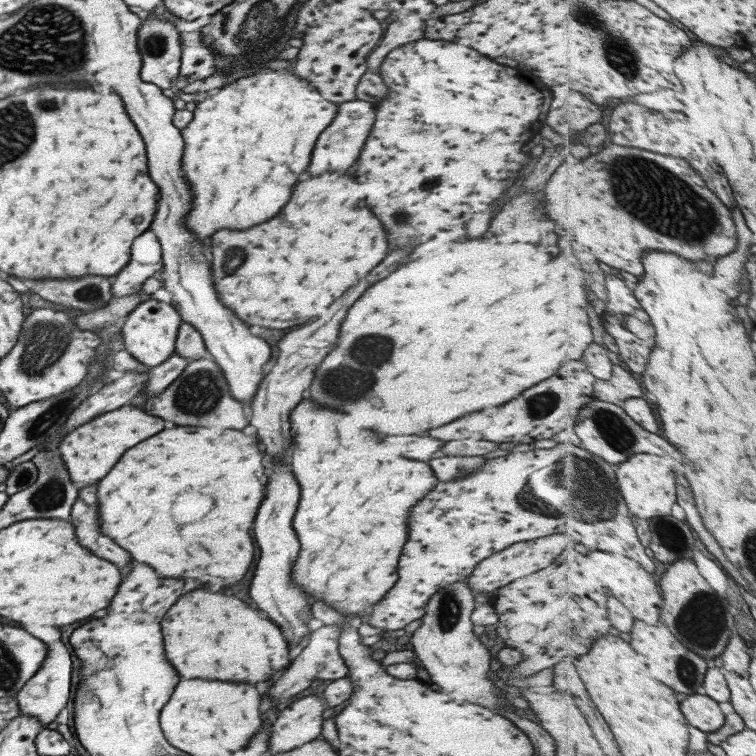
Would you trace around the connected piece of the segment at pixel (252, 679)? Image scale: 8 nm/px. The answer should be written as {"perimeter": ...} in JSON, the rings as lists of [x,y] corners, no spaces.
{"perimeter":[[[206,588],[192,590],[184,594],[174,606],[169,608],[161,620],[165,655],[178,670],[182,680],[190,678],[208,678],[210,680],[230,680],[230,682],[244,682],[244,684],[258,684],[272,680],[272,674],[282,674],[288,668],[293,655],[290,654],[286,636],[282,630],[266,618],[262,618],[256,610],[244,604],[236,596],[210,592]]]}

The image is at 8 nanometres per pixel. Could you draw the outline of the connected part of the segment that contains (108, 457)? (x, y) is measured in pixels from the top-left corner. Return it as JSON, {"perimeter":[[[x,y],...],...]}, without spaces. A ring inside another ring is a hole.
{"perimeter":[[[129,403],[118,408],[118,410],[104,414],[104,416],[90,419],[88,424],[74,428],[59,442],[57,451],[61,454],[62,462],[68,470],[69,477],[76,486],[82,488],[88,485],[96,485],[108,472],[111,472],[128,448],[132,448],[138,442],[154,436],[156,432],[164,430],[166,426],[167,423],[158,416],[150,416],[144,408],[136,408],[136,405],[132,406]]]}

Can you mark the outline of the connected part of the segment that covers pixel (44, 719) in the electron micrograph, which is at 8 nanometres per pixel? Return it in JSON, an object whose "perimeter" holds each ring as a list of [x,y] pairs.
{"perimeter":[[[58,642],[54,646],[48,646],[47,655],[38,672],[35,676],[32,676],[32,679],[27,680],[27,683],[15,696],[21,712],[36,717],[41,722],[42,729],[56,719],[58,713],[66,708],[66,704],[70,700],[70,694],[72,694],[72,688],[70,687],[70,679],[73,674],[72,665],[70,651],[64,643]]]}

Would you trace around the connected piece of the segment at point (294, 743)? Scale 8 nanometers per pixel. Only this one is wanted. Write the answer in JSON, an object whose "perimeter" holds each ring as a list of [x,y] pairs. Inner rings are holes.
{"perimeter":[[[308,695],[292,702],[279,712],[271,725],[269,746],[272,755],[292,750],[320,737],[326,715],[323,696]]]}

